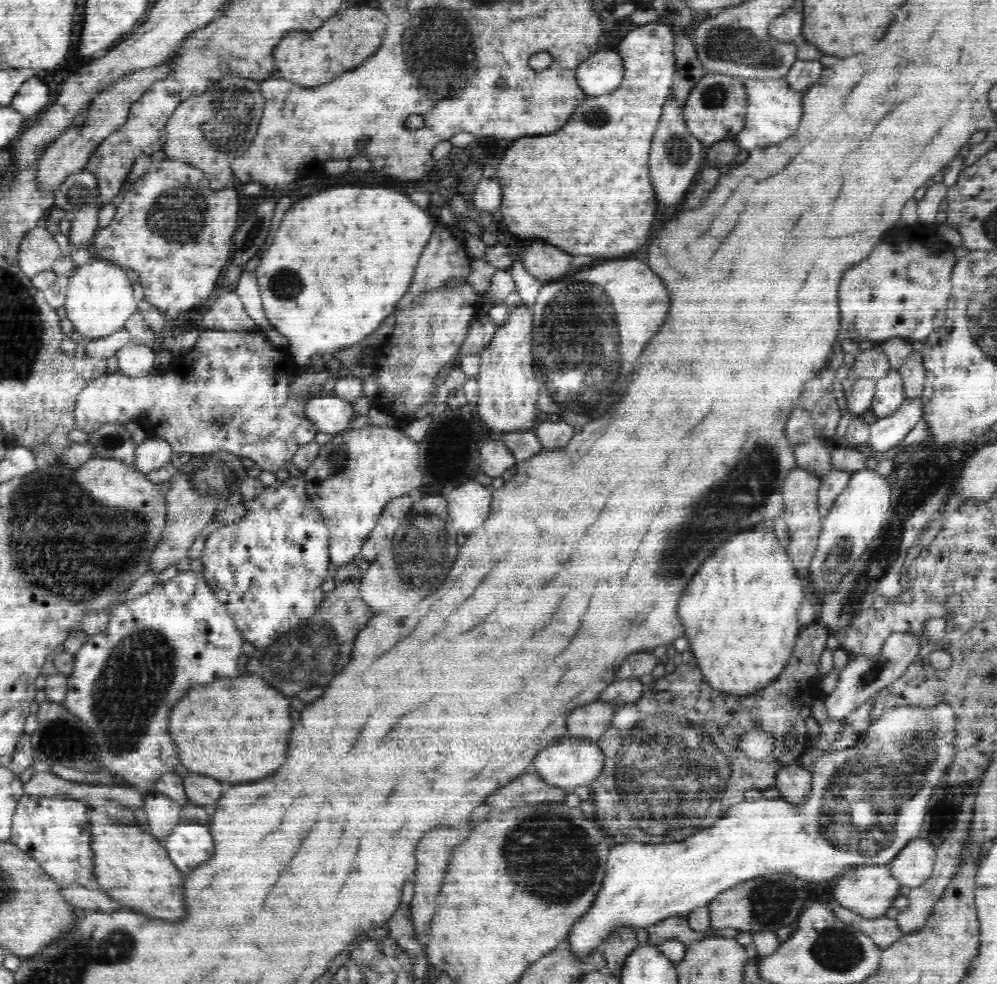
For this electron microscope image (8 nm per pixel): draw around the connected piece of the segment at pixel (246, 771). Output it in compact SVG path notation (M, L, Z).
M259 673L218 678L210 684L192 687L172 708L168 724L168 733L174 736L173 742L177 746L180 763L188 768L189 773L214 776L216 780L230 784L266 778L268 774L278 770L286 760L290 730L290 698L264 684Z

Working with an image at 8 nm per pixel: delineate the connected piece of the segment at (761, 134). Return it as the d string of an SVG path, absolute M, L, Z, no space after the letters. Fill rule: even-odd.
M787 78L778 80L743 80L748 99L746 122L742 134L735 136L734 141L742 150L764 148L770 144L778 144L790 138L802 116L802 94L792 90L787 83Z

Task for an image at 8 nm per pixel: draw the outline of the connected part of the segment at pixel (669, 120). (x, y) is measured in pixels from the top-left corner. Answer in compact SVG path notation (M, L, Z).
M668 100L662 112L662 120L652 140L650 180L652 180L654 194L658 194L658 202L662 210L682 202L682 198L686 196L688 188L692 186L702 166L702 152L704 152L705 145L688 130L682 112L684 112L684 104L674 104L674 100Z

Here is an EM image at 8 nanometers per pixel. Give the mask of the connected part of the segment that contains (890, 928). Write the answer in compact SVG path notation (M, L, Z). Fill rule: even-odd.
M837 903L832 905L833 913L846 924L856 927L856 930L865 932L872 937L874 942L882 949L894 944L901 936L901 929L898 928L897 921L885 916L875 918L863 918L859 914L840 906Z

